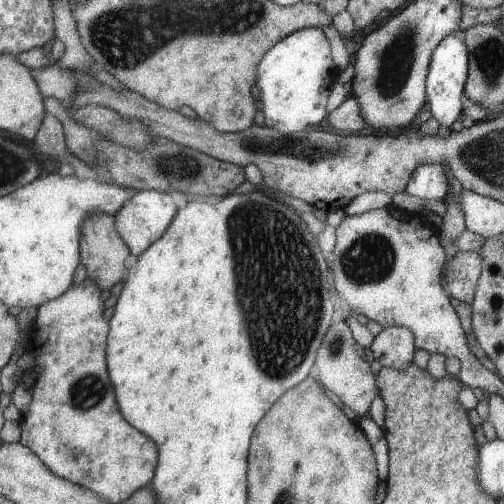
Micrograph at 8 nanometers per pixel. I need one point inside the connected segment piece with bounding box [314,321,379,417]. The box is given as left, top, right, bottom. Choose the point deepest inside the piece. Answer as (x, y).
(341, 366)

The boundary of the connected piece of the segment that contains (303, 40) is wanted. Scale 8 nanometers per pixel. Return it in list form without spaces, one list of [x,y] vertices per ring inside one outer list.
[[[304,27],[290,33],[274,44],[258,65],[258,88],[264,104],[260,123],[284,135],[304,131],[308,126],[315,128],[328,114],[326,104],[336,74],[339,68],[333,61],[330,41],[320,27]]]

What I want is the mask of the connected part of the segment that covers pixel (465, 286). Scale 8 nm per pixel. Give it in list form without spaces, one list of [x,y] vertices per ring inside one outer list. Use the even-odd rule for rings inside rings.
[[[458,251],[445,268],[446,290],[450,291],[450,296],[472,304],[483,266],[484,262],[478,251]]]

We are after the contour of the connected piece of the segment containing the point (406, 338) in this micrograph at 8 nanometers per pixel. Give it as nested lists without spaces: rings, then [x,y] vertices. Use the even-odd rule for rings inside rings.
[[[394,325],[382,330],[370,346],[374,358],[383,367],[405,369],[413,362],[417,350],[413,332],[406,327]]]

